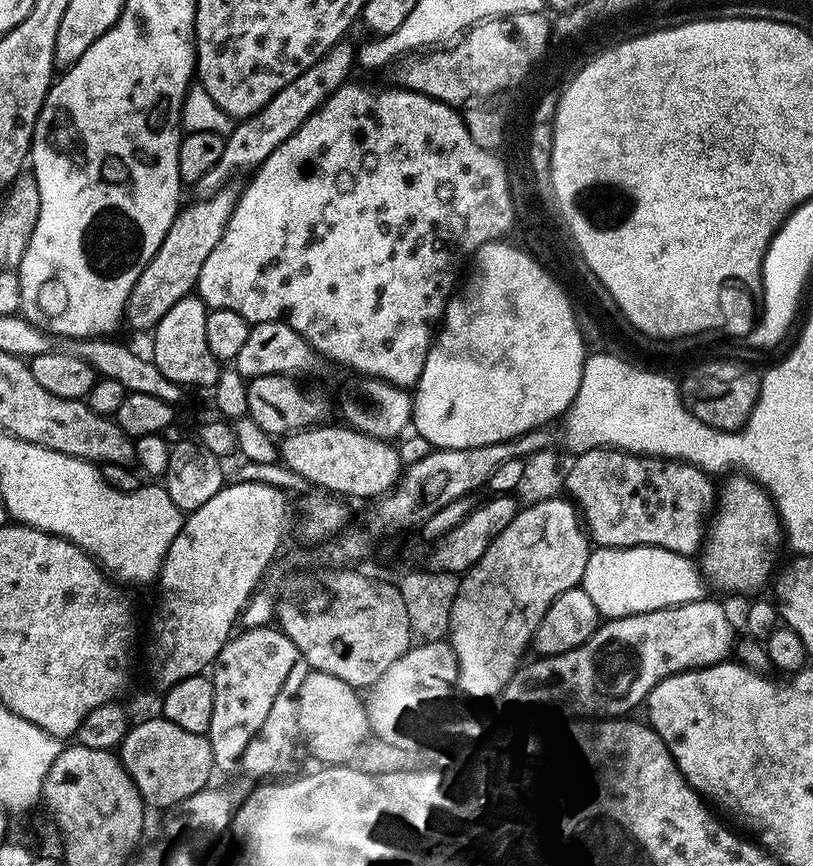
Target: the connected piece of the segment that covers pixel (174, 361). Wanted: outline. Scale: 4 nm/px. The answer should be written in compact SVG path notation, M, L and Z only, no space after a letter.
M189 294L183 296L156 324L154 329L154 350L158 353L158 365L166 378L183 386L197 384L204 390L211 389L218 378L222 367L221 361L210 354L206 346L206 318L209 309L199 295Z

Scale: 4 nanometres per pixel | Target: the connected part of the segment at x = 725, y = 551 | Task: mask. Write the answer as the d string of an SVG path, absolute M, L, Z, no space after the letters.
M732 474L727 477L728 480L723 485L722 483L718 488L718 503L714 508L714 515L711 517L710 523L706 528L706 535L704 537L704 542L702 545L702 551L698 556L698 564L702 569L707 583L709 585L717 584L724 592L758 592L754 594L760 594L764 587L769 587L770 581L773 579L774 573L777 571L778 563L776 564L776 559L780 556L780 544L782 548L782 525L780 522L780 515L776 513L776 504L772 501L772 494L762 487L762 485L752 479L751 476L745 476L743 474Z

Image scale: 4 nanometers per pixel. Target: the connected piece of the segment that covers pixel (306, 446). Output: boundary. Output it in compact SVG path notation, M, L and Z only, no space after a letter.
M321 422L310 428L287 433L278 448L278 456L296 476L317 484L328 494L373 496L379 498L400 479L402 463L395 443L349 428L343 423Z

